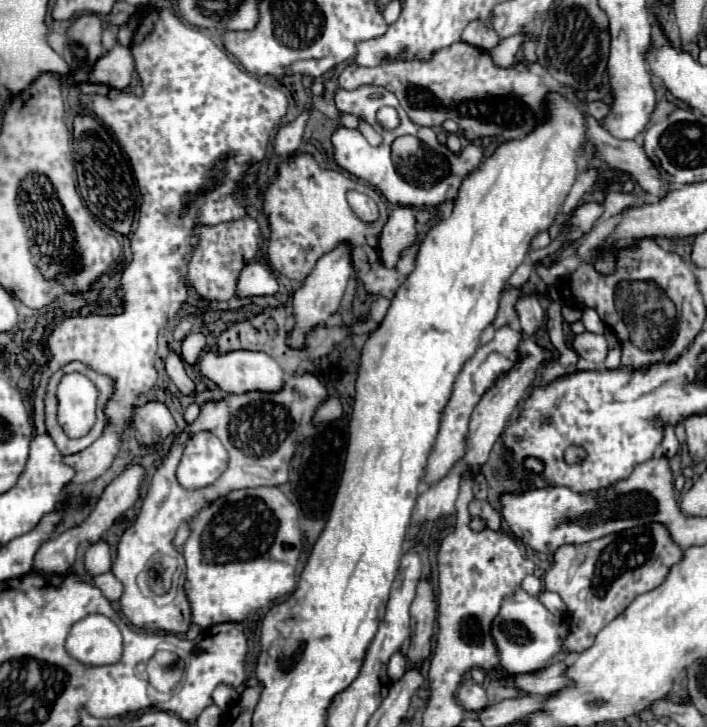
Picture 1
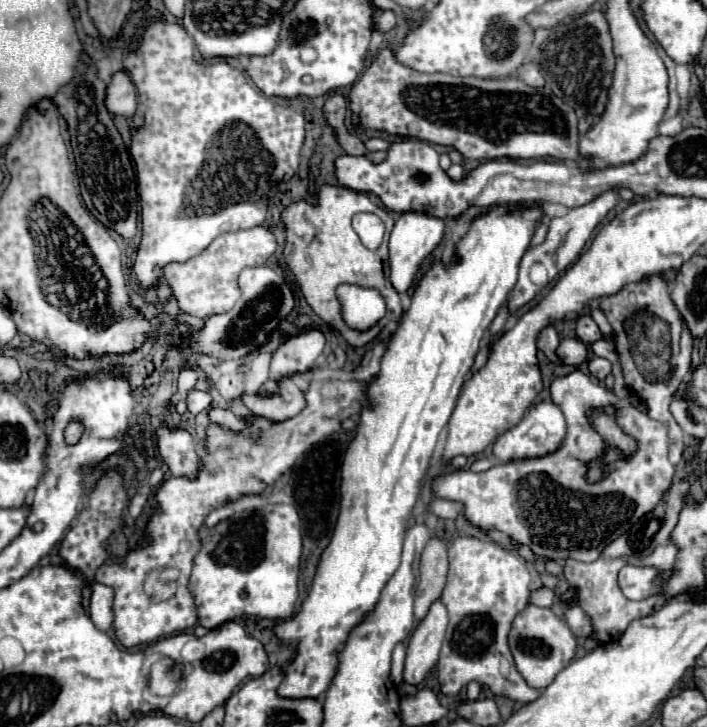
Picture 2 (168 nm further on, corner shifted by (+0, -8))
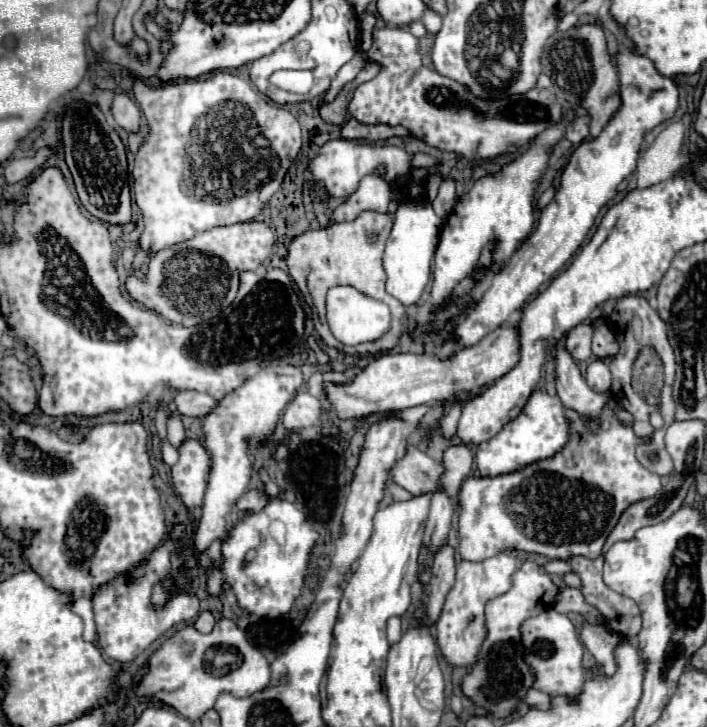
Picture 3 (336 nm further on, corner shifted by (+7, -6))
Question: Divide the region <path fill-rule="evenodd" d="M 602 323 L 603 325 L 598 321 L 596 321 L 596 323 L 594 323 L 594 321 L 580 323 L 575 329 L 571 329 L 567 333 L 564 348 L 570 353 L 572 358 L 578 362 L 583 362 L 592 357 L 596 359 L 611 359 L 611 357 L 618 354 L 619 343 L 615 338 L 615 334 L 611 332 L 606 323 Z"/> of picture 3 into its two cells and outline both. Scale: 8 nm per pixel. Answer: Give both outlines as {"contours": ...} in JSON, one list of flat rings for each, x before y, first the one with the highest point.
{"contours":[[[594,321,580,323,565,336,565,350,578,362,592,358,591,344,595,332,596,326]],[[596,321,596,332,592,338,592,354,596,359,611,359,618,354,619,343,606,323]]]}

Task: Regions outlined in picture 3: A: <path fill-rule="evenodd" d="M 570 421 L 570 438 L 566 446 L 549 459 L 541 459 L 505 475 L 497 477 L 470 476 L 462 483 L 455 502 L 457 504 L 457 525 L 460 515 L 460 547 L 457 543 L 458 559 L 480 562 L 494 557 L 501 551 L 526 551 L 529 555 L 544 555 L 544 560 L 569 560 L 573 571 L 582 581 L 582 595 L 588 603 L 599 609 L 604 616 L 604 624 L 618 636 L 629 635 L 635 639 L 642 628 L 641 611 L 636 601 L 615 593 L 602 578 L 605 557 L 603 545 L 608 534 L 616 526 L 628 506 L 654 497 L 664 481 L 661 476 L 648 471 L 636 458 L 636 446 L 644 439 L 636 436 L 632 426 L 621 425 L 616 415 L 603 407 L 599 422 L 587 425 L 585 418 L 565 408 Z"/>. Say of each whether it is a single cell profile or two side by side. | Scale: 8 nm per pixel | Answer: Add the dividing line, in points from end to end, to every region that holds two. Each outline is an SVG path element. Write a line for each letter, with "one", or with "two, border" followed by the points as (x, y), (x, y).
A: two, border (603, 554), (595, 558), (577, 555), (568, 559)

